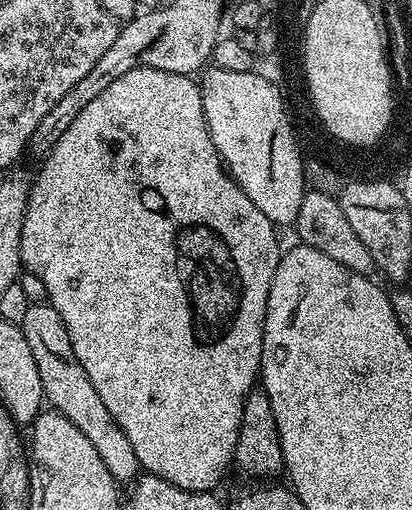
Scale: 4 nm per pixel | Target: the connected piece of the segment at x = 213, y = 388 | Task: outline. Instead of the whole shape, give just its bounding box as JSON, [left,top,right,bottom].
[21,67,282,491]

